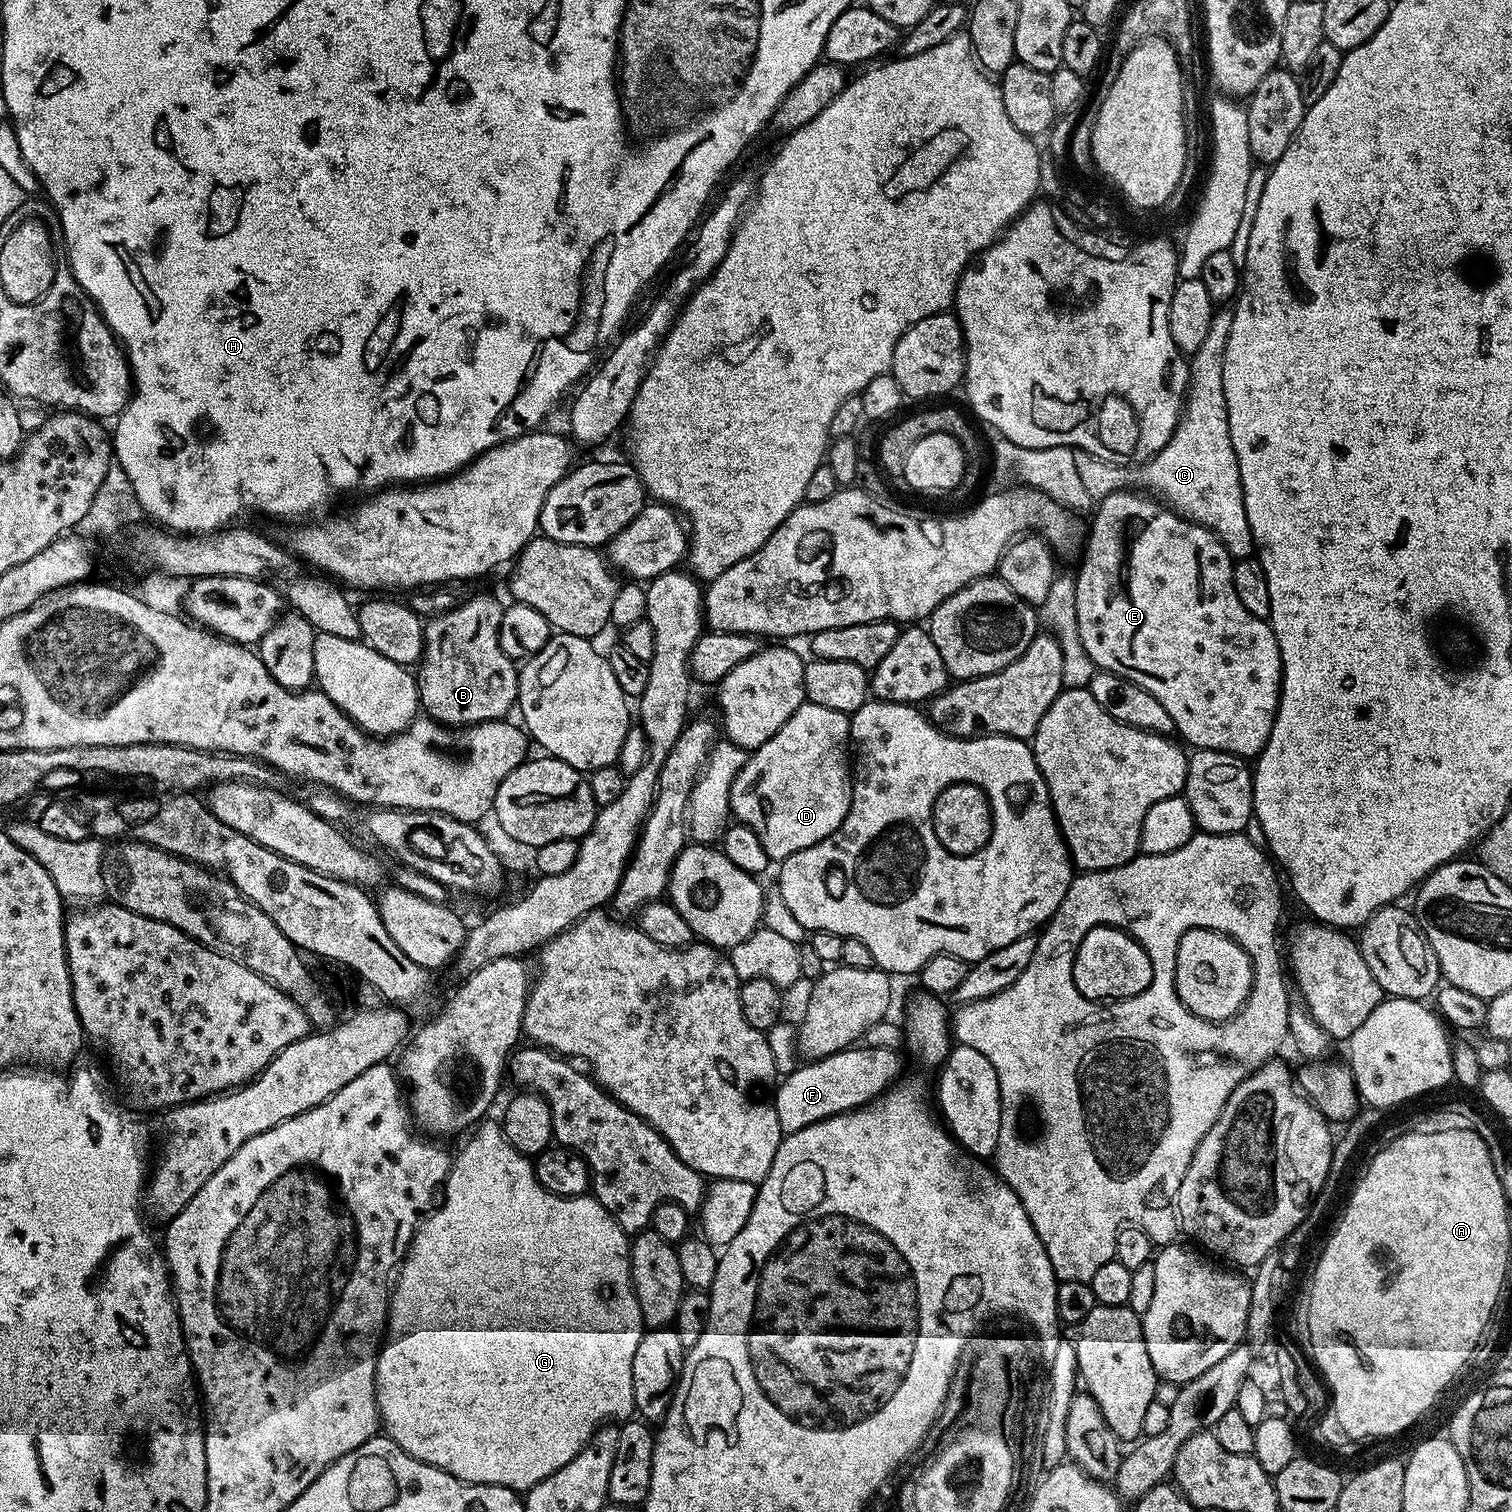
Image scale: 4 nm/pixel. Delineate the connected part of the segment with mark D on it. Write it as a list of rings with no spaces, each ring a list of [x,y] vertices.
[[[803,703],[799,710],[761,748],[747,757],[745,766],[733,778],[731,815],[749,828],[762,842],[769,861],[785,860],[798,850],[806,850],[822,842],[846,818],[852,805],[853,773],[850,771],[849,713],[826,710],[826,706]]]

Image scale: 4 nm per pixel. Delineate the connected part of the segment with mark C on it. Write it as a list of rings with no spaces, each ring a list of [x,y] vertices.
[[[1217,311],[1212,317],[1212,325],[1206,333],[1202,346],[1190,356],[1190,375],[1186,380],[1186,411],[1181,415],[1180,424],[1174,430],[1170,442],[1143,469],[1148,484],[1156,488],[1155,495],[1163,500],[1172,512],[1179,514],[1193,524],[1215,532],[1229,556],[1236,560],[1246,560],[1253,555],[1254,541],[1250,522],[1246,518],[1246,506],[1242,494],[1242,482],[1238,474],[1238,458],[1234,454],[1234,446],[1230,442],[1230,422],[1226,414],[1226,394],[1222,390],[1222,362],[1226,354],[1226,342],[1232,325],[1232,312]]]

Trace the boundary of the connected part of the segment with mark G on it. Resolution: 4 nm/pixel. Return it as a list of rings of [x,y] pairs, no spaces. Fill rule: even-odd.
[[[489,1122],[481,1123],[479,1127],[471,1133],[473,1136],[461,1146],[460,1153],[455,1153],[452,1168],[448,1171],[446,1191],[443,1193],[443,1196],[445,1195],[444,1205],[442,1205],[440,1209],[437,1207],[435,1211],[425,1215],[423,1219],[419,1221],[416,1232],[412,1235],[412,1245],[408,1248],[407,1254],[404,1255],[403,1261],[395,1273],[394,1283],[391,1285],[390,1299],[388,1301],[386,1339],[381,1343],[380,1352],[376,1355],[376,1400],[383,1431],[398,1446],[402,1446],[402,1450],[406,1450],[406,1454],[410,1454],[430,1466],[446,1470],[454,1478],[464,1480],[468,1484],[506,1486],[510,1490],[524,1494],[538,1482],[550,1478],[550,1474],[554,1474],[554,1470],[562,1470],[562,1466],[566,1466],[566,1462],[570,1462],[570,1458],[574,1458],[579,1454],[579,1452],[592,1441],[593,1436],[601,1431],[600,1424],[606,1423],[607,1420],[623,1422],[636,1412],[632,1367],[634,1366],[634,1354],[638,1350],[640,1340],[644,1337],[646,1325],[642,1318],[642,1310],[638,1306],[638,1298],[632,1289],[632,1267],[628,1261],[630,1255],[629,1233],[623,1232],[615,1218],[591,1195],[585,1194],[583,1196],[565,1196],[561,1198],[556,1196],[553,1192],[546,1191],[538,1182],[533,1161],[529,1159],[529,1157],[522,1155],[518,1150],[514,1150],[514,1146],[510,1146],[510,1142],[504,1136],[503,1127],[501,1127],[499,1123],[488,1123]]]

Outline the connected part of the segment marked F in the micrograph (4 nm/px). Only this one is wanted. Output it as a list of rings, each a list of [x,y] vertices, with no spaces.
[[[861,1046],[844,1049],[820,1060],[811,1061],[794,1069],[785,1075],[775,1089],[772,1101],[781,1133],[788,1135],[804,1129],[814,1122],[822,1121],[827,1117],[836,1116],[842,1112],[869,1105],[873,1100],[879,1099],[892,1085],[890,1085],[900,1072],[900,1058],[888,1048],[860,1048]]]

